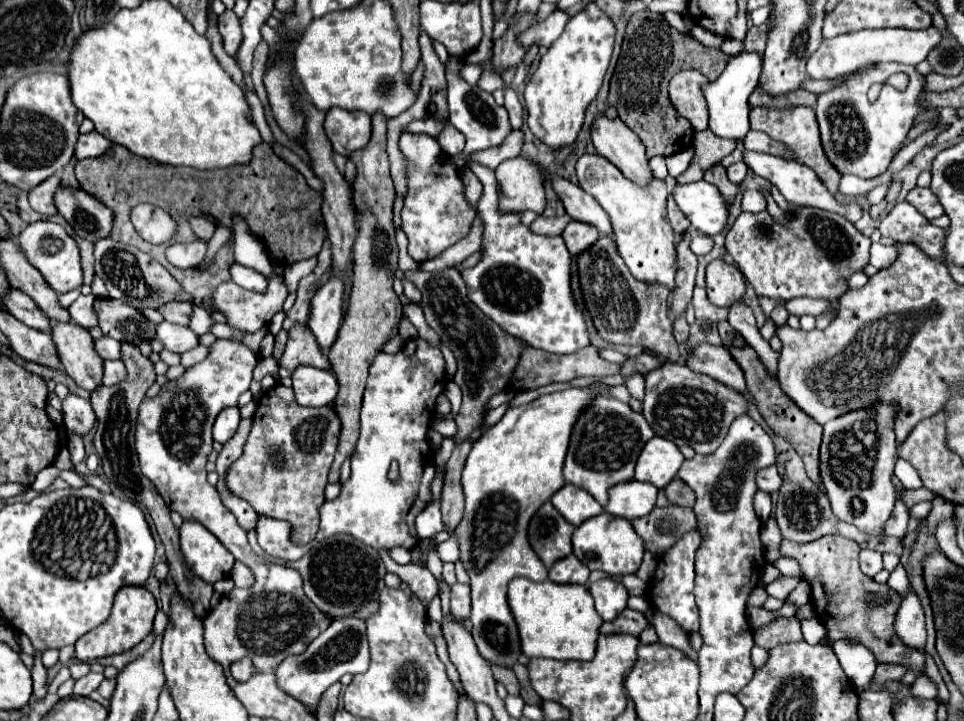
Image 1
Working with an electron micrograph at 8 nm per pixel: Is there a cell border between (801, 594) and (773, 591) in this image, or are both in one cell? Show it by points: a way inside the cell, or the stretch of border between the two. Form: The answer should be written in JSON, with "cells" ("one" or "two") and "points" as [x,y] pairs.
{"cells":"two","points":[[787,600],[787,598],[790,596],[790,593],[798,586],[800,579]]}

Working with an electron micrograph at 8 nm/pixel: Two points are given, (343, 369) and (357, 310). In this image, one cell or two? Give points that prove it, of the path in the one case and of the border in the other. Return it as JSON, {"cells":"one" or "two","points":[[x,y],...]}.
{"cells":"one","points":[[343,367]]}

